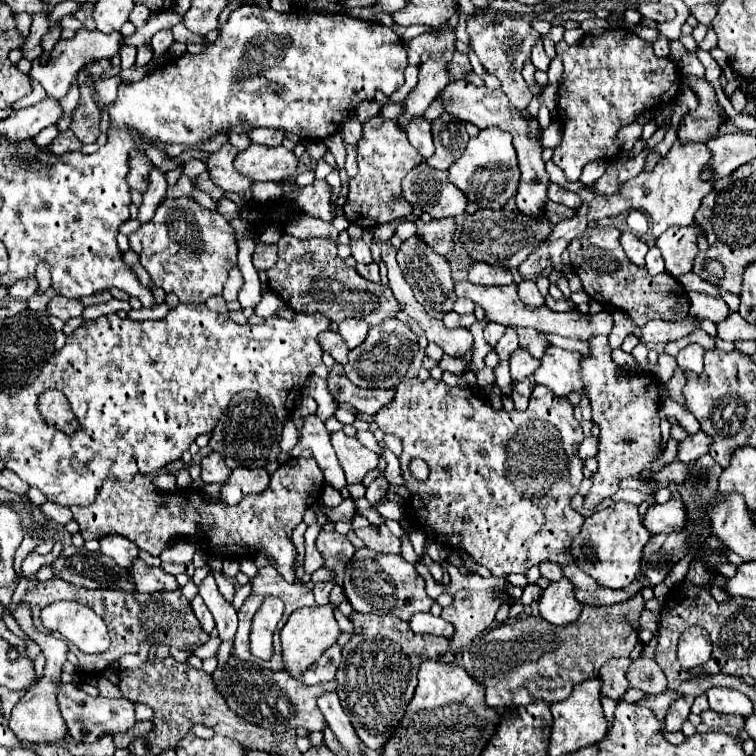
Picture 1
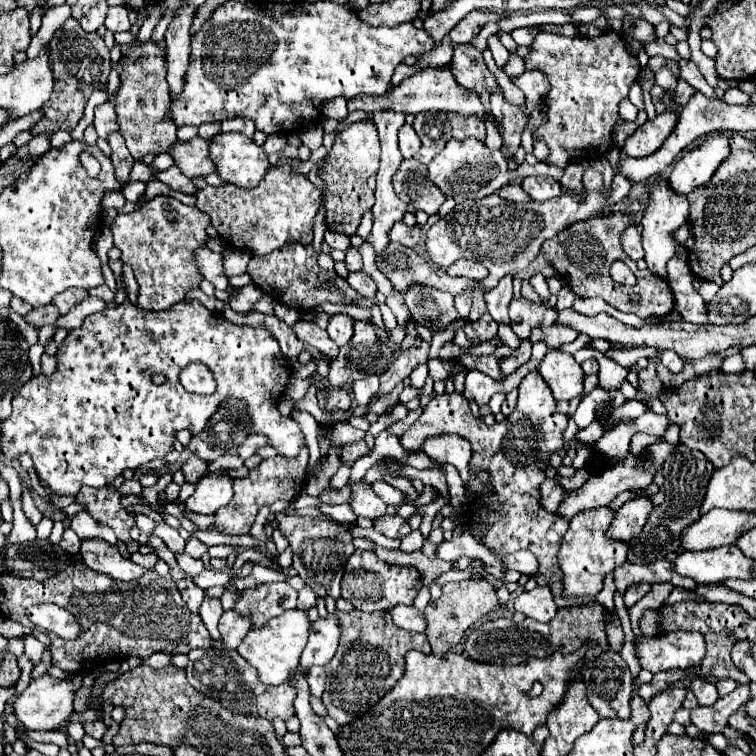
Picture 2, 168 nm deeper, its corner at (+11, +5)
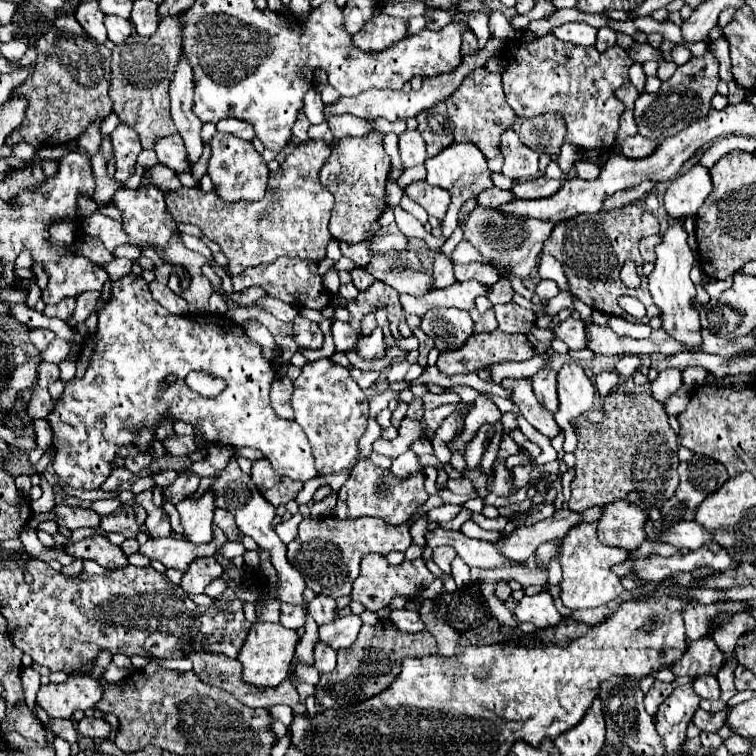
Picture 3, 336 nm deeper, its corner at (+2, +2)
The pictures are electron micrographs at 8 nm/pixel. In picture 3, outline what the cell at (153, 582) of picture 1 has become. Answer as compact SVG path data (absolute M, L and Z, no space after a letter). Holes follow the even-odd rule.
M100 534L66 546L66 552L76 558L82 558L82 560L94 560L100 566L110 568L110 570L118 570L118 568L128 566L128 558L122 552L122 548L110 544L110 540Z

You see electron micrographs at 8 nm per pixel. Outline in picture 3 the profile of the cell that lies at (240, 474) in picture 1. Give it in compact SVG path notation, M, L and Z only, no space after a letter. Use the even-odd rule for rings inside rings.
M206 490L202 498L198 500L184 500L176 504L176 510L180 512L184 534L194 544L204 544L212 540L212 518L214 518L214 492Z

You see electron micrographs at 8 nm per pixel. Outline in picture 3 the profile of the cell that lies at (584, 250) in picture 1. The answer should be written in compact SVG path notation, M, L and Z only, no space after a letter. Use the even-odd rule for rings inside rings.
M630 204L630 206L624 206L624 208L614 210L614 212L580 214L580 216L574 216L570 220L560 222L558 228L554 228L554 232L550 234L550 240L546 240L544 254L552 254L556 260L562 262L564 274L568 276L570 292L578 300L586 302L590 308L606 312L606 314L616 314L616 316L622 316L622 318L634 322L634 318L630 314L626 314L616 302L618 296L628 294L628 296L636 296L646 306L648 312L646 312L642 322L650 322L654 316L662 314L662 312L658 312L658 306L654 304L654 300L650 296L648 280L642 272L644 261L638 252L640 238L650 236L650 234L658 234L656 216L648 210L644 210L642 206ZM626 260L636 262L637 273L642 278L642 284L636 290L626 288L620 280L620 268Z

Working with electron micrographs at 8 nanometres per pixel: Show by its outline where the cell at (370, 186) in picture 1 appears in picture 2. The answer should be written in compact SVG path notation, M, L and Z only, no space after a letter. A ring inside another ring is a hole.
M369 121L351 123L345 131L341 131L321 165L321 179L325 183L325 221L327 227L341 235L355 235L357 225L367 209L373 207L375 195L369 191L367 179L379 169L381 145L377 137L377 129Z

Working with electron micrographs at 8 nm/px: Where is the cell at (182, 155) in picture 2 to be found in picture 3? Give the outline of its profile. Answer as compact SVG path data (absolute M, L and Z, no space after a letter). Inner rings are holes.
M178 134L166 136L154 144L154 150L158 154L160 164L176 170L178 174L182 172L192 172L190 160L186 156L186 146L182 144L182 138Z

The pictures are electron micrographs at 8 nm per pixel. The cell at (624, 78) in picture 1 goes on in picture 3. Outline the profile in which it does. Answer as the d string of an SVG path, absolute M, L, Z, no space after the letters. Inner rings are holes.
M552 34L540 36L532 44L510 44L506 48L508 66L502 72L504 94L508 104L518 116L534 118L544 114L558 114L566 122L566 142L580 146L582 150L612 150L620 126L620 116L626 110L624 102L614 96L614 90L622 88L628 80L628 70L632 66L632 58L620 46L612 46L606 52L598 52L594 46L582 48L576 44L566 44Z

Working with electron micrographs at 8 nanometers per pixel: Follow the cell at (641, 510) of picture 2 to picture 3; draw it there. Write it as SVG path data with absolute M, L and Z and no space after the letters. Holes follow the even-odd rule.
M618 500L606 506L604 516L600 518L598 538L602 544L620 546L634 552L646 540L646 522L648 514L642 512L642 508L634 508L634 504Z

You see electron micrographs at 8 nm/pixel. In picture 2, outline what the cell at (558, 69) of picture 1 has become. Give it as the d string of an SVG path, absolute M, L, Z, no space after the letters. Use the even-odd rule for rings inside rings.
M495 34L488 38L488 47L492 52L493 58L499 68L503 68L509 59L510 53L501 44Z

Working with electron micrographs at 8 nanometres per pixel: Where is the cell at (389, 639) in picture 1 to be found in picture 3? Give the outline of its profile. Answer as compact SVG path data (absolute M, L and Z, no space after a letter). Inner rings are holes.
M388 618L378 620L374 626L364 624L356 642L348 650L338 652L338 664L334 672L320 676L320 684L316 686L316 700L324 708L346 708L350 704L360 704L380 694L394 682L394 678L398 678L404 656L422 658L428 654L438 654L438 648L434 644L434 636L430 636L426 630L418 634L406 634L394 628Z

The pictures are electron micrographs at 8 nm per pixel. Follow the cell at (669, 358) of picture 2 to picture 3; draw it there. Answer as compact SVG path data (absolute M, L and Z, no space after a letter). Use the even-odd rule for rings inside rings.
M666 368L658 374L656 380L652 380L652 392L654 398L660 402L666 402L670 394L674 394L682 386L682 370L678 368Z

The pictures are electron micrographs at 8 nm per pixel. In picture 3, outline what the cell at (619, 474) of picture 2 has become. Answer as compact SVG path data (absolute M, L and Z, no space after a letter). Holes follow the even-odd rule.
M558 508L556 514L548 520L542 520L534 526L516 528L508 540L496 544L496 548L510 560L528 560L534 556L540 544L546 544L556 538L564 538L566 532L582 522L582 514L570 508Z

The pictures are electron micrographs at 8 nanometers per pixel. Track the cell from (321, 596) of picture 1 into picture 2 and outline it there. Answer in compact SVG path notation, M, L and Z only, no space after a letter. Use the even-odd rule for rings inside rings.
M305 585L301 591L299 591L299 599L297 599L297 609L311 609L315 607L315 601L317 601L317 595Z

